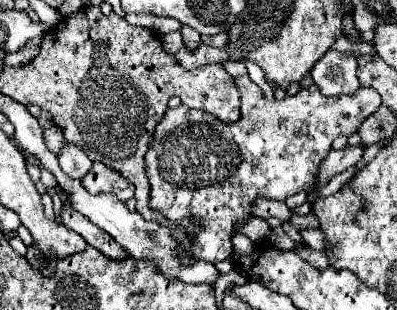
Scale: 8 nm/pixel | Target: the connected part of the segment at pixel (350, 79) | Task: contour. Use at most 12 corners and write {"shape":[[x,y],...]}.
{"shape":[[329,50],[311,70],[325,96],[355,94],[357,58]]}

